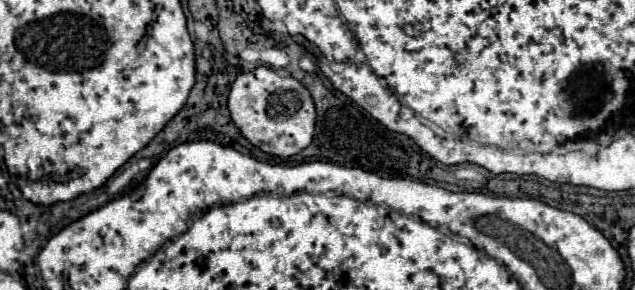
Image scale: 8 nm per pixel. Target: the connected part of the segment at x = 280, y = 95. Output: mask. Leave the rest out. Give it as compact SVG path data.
M258 66L252 72L242 72L238 74L238 78L232 82L230 86L230 94L228 94L228 110L232 116L232 122L238 126L238 130L242 132L242 136L246 140L250 140L256 148L260 148L266 154L272 156L280 156L280 158L288 158L298 154L300 150L304 150L312 138L314 138L314 122L316 122L316 110L314 110L314 102L310 98L310 92L292 76L282 76L272 68L266 66Z

